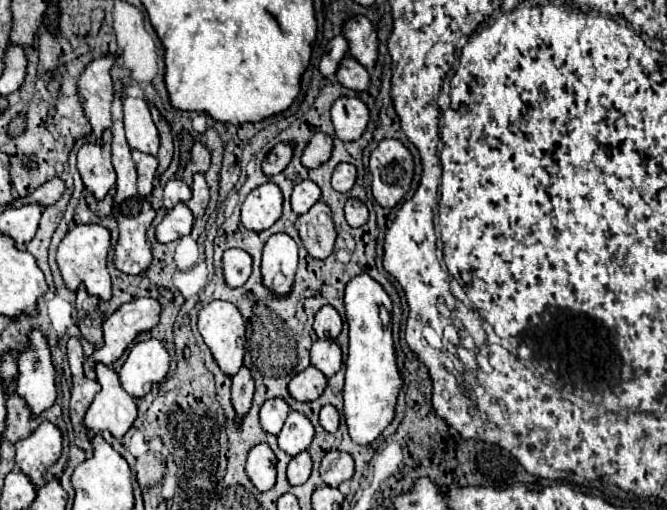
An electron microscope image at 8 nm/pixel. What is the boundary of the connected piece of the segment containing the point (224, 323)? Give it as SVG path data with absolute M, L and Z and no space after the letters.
M211 301L199 311L197 329L219 369L233 377L245 355L245 319L239 309L227 301Z

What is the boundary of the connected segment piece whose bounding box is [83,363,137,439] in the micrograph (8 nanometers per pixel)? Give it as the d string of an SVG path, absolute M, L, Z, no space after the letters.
M95 365L101 391L93 399L83 417L83 425L93 431L109 431L115 439L121 439L137 417L135 399L123 391L117 373L103 365Z

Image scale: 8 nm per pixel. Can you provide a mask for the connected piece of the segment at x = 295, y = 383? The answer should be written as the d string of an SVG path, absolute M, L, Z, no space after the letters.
M309 365L305 371L297 373L291 381L289 381L289 393L293 399L297 401L315 401L323 389L327 385L327 377L317 371L313 365Z

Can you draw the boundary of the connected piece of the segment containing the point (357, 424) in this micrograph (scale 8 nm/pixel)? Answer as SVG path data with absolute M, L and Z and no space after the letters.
M367 273L353 277L345 285L345 315L347 315L347 323L349 323L349 351L347 351L347 363L345 363L347 369L345 369L345 385L343 385L343 415L345 415L349 437L359 445L369 445L371 441L375 441L381 435L381 431L393 421L397 395L403 385L399 369L395 365L395 349L393 349L391 329L385 329L379 319L379 309L383 307L383 303L387 307L391 307L389 295Z

